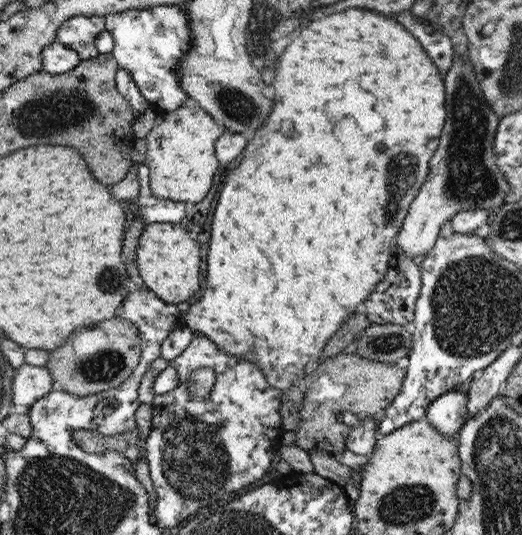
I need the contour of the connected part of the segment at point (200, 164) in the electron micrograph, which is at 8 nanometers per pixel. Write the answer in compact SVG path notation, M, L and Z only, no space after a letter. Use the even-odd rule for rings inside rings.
M181 105L179 109L165 114L165 118L148 132L144 141L147 152L144 163L149 167L152 197L180 201L191 209L206 197L212 189L212 181L218 165L214 155L217 139L227 130L204 108Z

